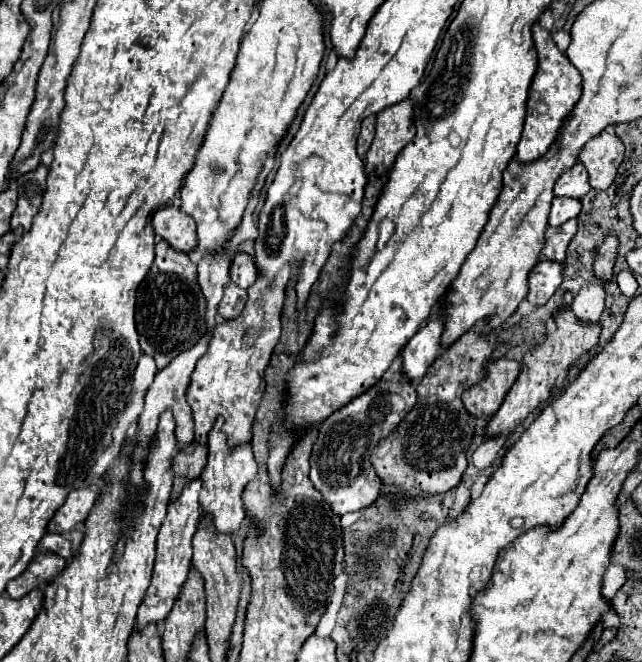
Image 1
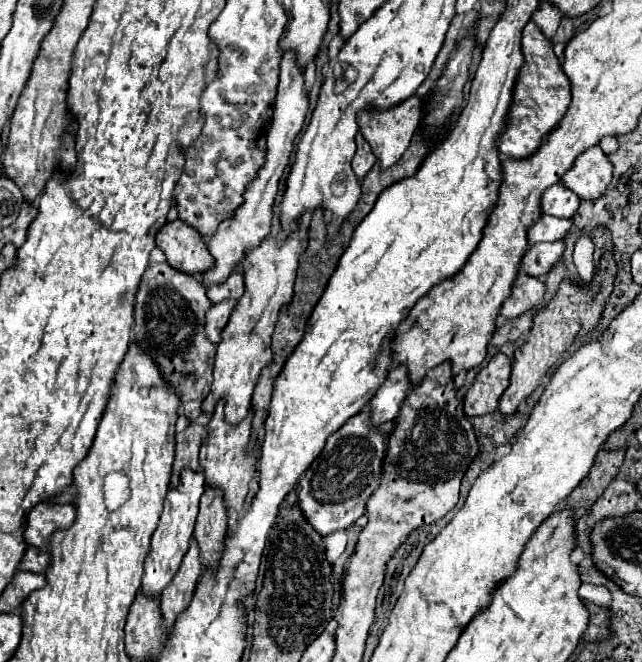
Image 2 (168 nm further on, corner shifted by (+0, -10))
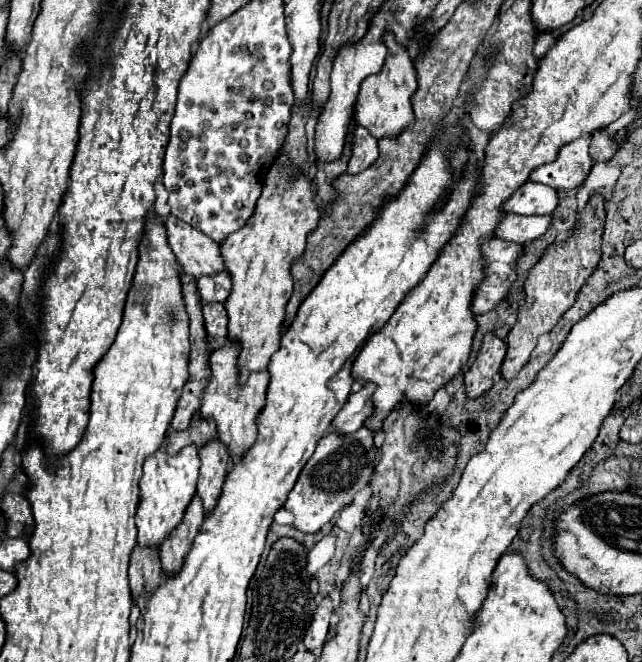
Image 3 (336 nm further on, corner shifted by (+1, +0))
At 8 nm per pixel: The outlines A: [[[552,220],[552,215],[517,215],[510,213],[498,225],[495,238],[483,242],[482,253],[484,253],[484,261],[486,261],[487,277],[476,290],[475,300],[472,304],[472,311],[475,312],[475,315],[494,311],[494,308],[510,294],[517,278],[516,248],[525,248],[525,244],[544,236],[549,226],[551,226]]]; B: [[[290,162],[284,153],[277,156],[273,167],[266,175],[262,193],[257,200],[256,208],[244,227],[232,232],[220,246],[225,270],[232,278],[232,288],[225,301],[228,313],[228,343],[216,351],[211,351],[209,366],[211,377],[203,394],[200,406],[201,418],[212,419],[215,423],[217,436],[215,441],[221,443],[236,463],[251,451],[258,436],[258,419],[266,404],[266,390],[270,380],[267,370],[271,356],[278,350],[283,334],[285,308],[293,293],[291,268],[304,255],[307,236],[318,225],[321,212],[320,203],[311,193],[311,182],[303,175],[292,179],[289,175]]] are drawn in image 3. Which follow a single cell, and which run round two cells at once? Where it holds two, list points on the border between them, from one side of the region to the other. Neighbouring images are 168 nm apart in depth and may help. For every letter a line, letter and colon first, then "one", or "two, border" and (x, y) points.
A: two, border (495, 238), (502, 237), (523, 245)
B: two, border (228, 342), (238, 348), (237, 380), (241, 384), (253, 371), (266, 369)

